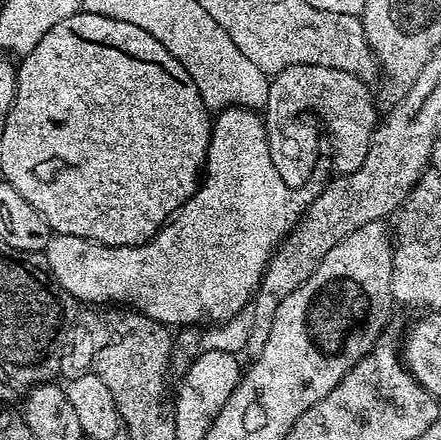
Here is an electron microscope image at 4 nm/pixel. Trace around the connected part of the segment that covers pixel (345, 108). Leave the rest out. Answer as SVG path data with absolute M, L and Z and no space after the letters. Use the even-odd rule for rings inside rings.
M295 64L272 75L267 104L263 110L268 123L280 123L290 116L312 116L329 133L333 166L338 175L355 172L367 156L371 136L377 129L379 113L366 83L339 68L319 68L319 64ZM325 125L325 126L324 126Z

